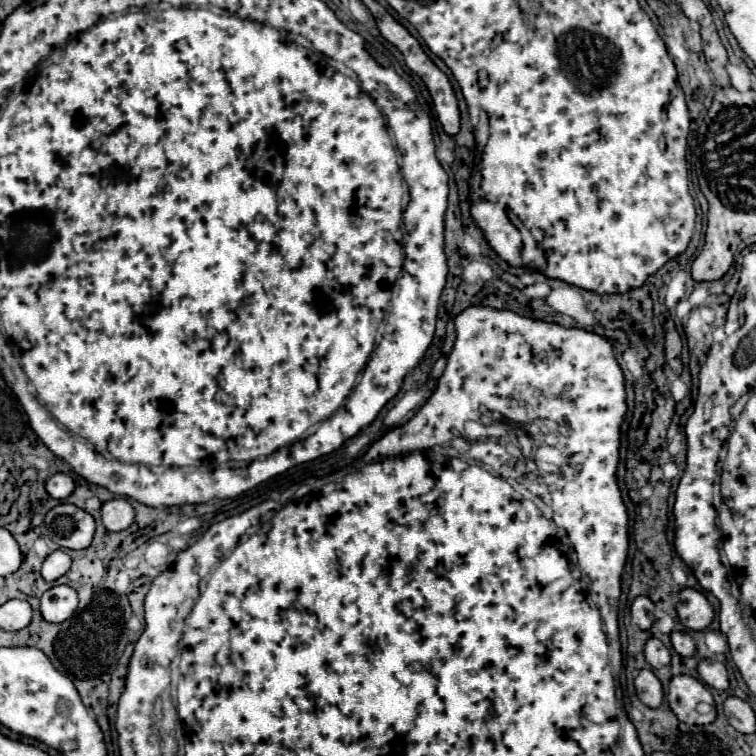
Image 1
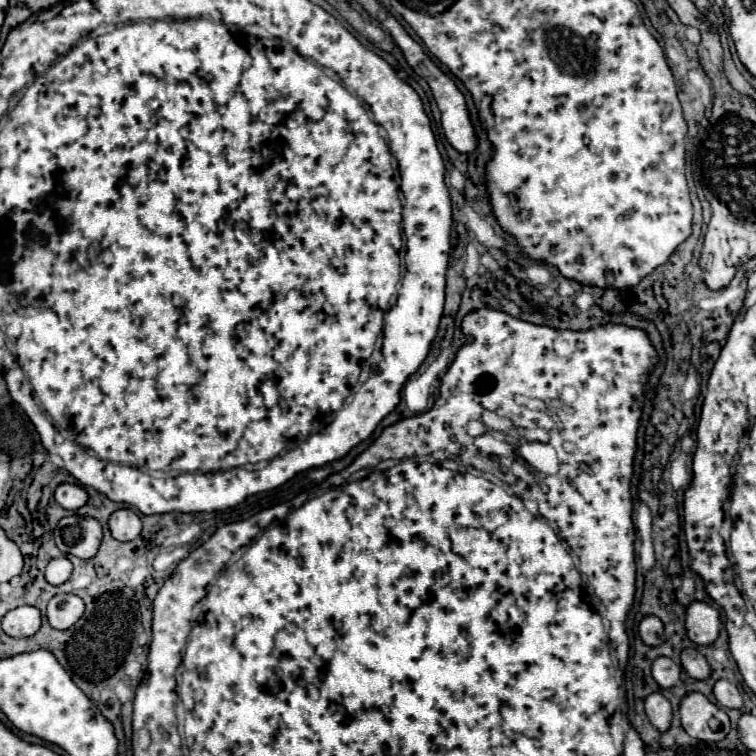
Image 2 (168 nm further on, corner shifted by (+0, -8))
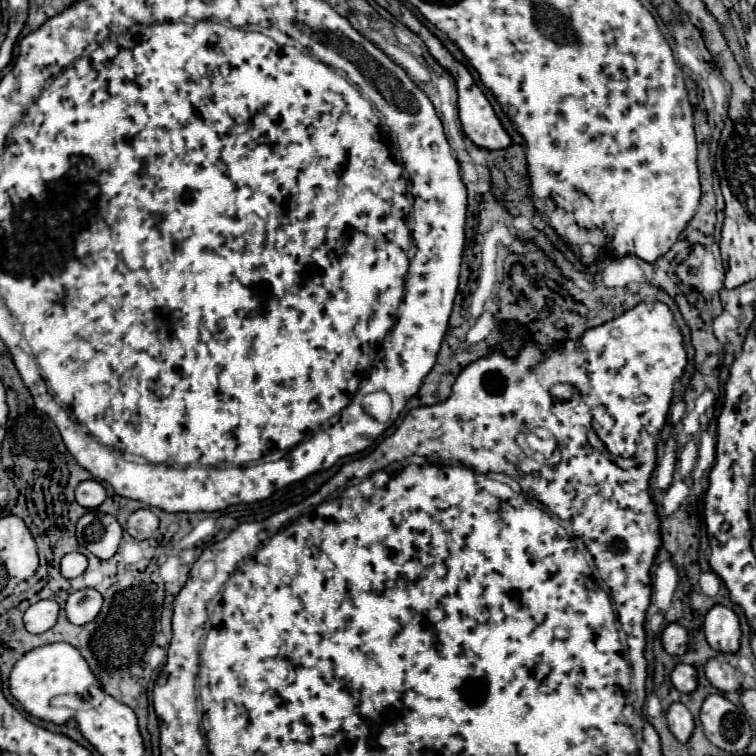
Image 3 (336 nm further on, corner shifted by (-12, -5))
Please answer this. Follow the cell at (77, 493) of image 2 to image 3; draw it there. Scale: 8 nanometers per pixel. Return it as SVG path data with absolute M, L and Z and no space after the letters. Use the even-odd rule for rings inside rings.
M86 480L76 488L76 500L84 508L98 508L106 500L106 490L98 480Z

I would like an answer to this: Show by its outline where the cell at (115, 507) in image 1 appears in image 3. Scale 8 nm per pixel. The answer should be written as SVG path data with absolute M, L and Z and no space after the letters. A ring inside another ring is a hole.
M140 508L140 510L130 514L126 530L136 540L148 540L158 530L158 526L160 526L158 516L152 510L148 510L148 508Z

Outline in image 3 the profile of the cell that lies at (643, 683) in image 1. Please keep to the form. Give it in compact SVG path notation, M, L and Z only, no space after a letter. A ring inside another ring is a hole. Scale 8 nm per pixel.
M674 702L668 712L666 712L666 720L668 720L668 726L670 726L670 732L684 744L690 740L692 732L694 732L694 718L690 714L690 710L680 704L680 702Z

